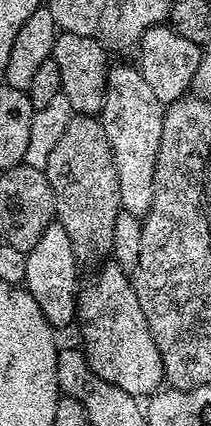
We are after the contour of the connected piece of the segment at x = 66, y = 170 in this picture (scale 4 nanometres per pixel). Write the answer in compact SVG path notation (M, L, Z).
M93 115L72 117L67 123L67 129L60 136L59 143L55 143L55 147L52 148L44 170L45 177L51 183L56 220L61 222L63 231L67 231L74 249L82 258L108 254L113 247L115 219L117 214L122 212L123 206L119 195L119 179L115 171L113 152L100 120Z

